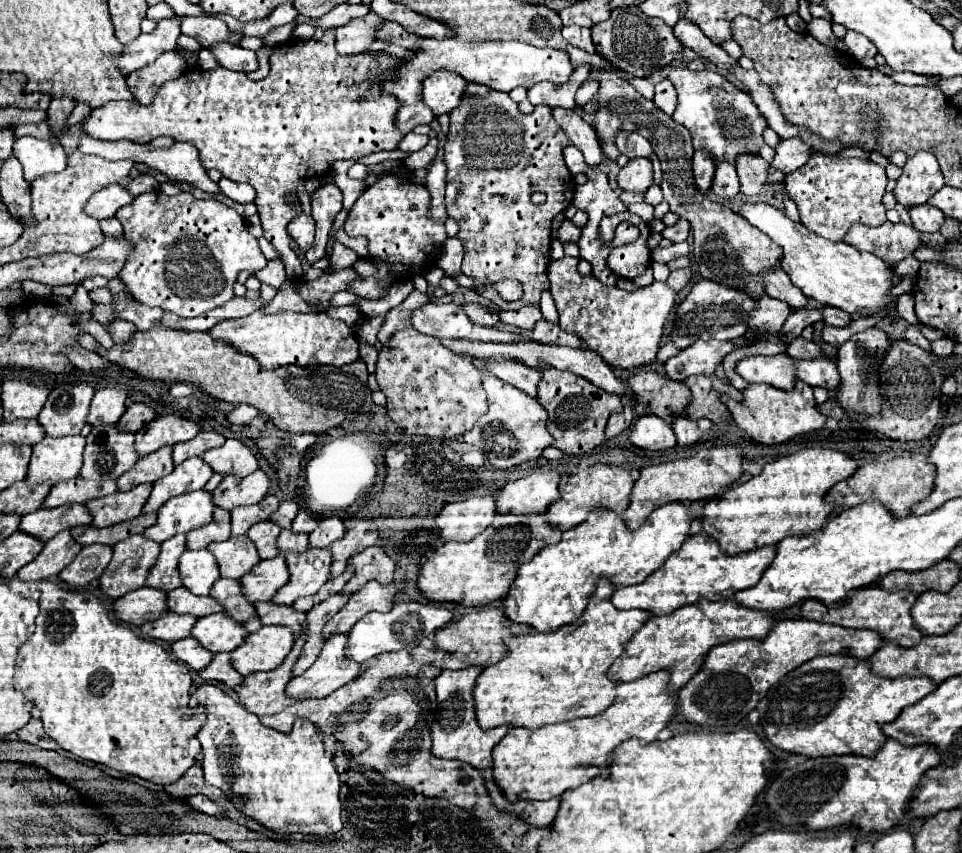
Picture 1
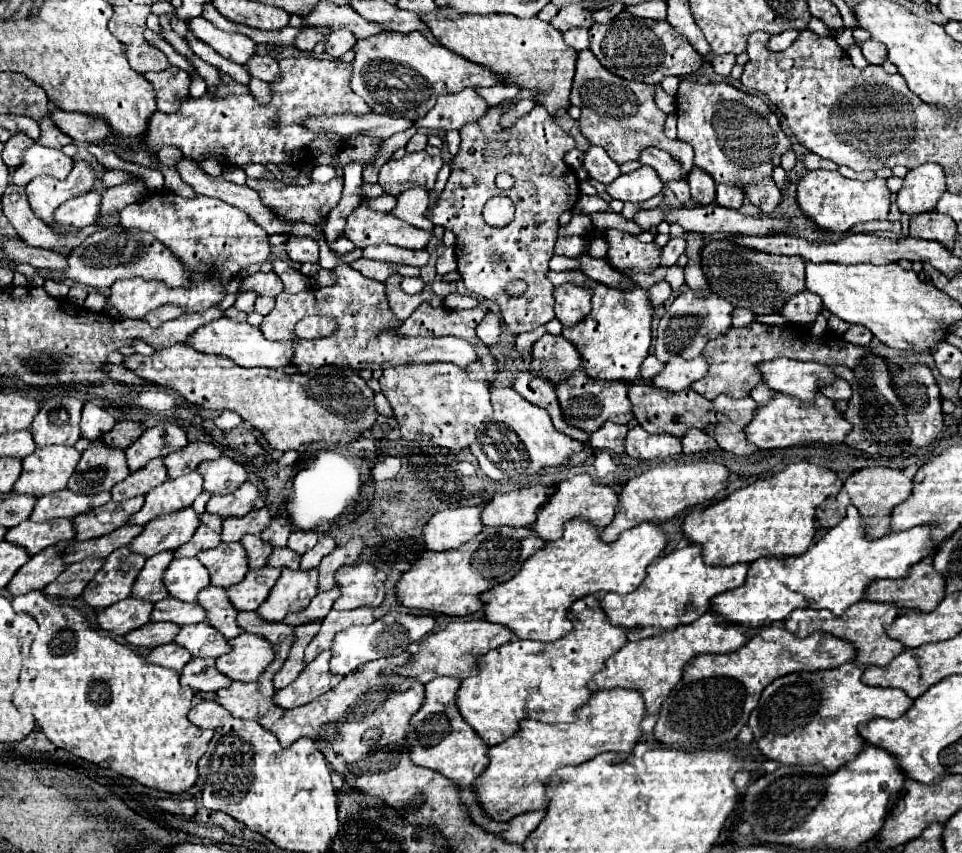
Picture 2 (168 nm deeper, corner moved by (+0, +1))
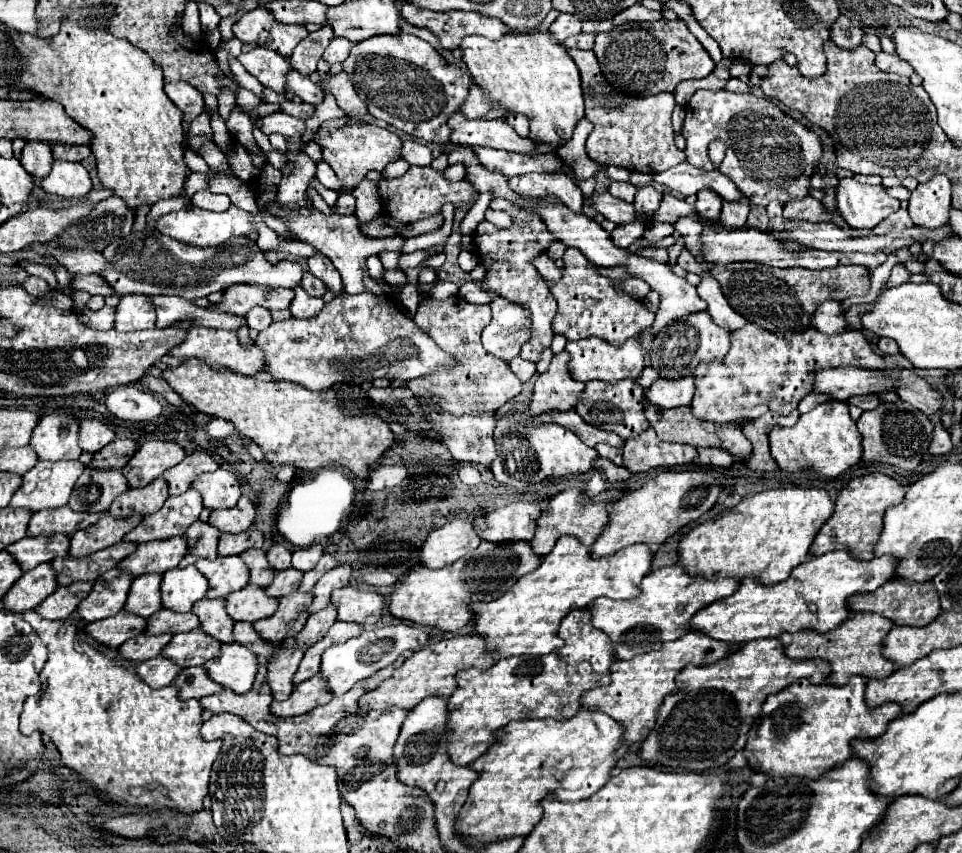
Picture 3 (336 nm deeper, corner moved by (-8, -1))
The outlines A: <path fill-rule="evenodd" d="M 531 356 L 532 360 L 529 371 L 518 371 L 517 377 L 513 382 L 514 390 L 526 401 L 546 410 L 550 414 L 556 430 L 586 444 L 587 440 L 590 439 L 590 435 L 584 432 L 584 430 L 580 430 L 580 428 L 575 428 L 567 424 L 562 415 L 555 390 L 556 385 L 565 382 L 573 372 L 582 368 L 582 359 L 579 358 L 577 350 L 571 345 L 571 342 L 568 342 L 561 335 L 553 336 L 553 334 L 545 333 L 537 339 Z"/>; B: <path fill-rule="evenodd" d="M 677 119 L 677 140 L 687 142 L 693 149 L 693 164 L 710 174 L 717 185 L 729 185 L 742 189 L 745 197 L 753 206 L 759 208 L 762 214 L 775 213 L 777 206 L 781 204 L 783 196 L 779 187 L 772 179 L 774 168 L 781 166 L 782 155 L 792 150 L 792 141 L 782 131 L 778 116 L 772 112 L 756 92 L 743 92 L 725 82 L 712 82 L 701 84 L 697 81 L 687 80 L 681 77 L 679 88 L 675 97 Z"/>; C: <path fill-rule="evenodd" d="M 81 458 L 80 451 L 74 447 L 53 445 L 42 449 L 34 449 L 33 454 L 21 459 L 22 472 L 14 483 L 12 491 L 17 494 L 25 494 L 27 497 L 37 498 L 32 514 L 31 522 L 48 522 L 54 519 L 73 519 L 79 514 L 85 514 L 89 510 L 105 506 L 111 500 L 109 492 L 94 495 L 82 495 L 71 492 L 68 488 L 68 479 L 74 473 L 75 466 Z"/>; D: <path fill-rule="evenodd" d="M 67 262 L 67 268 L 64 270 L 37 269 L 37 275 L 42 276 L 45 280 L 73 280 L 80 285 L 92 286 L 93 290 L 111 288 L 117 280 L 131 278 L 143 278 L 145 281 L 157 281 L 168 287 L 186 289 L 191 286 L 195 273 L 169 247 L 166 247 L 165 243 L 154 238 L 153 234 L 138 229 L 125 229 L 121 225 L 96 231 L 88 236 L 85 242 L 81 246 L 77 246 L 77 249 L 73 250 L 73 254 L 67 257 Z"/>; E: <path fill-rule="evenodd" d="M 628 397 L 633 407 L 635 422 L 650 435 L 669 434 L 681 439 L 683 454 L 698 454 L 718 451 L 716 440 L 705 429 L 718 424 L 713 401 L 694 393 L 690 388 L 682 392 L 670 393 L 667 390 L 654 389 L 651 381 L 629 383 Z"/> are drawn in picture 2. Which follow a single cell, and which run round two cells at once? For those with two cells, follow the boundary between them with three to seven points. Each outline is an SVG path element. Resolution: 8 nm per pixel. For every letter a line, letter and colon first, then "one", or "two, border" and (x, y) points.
A: two, border (529, 371), (534, 375), (537, 374), (545, 378), (555, 386)
B: two, border (771, 177), (766, 178), (760, 183), (751, 184), (744, 191)
C: two, border (66, 488), (51, 493), (37, 498)
D: one
E: two, border (704, 431), (699, 428), (692, 428), (681, 439)

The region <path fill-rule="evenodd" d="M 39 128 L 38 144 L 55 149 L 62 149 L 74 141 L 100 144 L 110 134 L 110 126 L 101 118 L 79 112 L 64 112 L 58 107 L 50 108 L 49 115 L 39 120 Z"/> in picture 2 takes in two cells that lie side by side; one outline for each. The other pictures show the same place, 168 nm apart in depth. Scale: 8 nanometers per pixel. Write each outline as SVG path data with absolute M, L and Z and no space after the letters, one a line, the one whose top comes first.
M58 107L50 108L49 118L62 133L73 138L78 143L97 143L109 137L110 126L101 118L87 116L79 112L64 112Z
M49 115L44 116L39 120L40 137L37 138L38 144L48 148L62 149L63 146L72 144L73 138L62 133L54 122L49 118Z

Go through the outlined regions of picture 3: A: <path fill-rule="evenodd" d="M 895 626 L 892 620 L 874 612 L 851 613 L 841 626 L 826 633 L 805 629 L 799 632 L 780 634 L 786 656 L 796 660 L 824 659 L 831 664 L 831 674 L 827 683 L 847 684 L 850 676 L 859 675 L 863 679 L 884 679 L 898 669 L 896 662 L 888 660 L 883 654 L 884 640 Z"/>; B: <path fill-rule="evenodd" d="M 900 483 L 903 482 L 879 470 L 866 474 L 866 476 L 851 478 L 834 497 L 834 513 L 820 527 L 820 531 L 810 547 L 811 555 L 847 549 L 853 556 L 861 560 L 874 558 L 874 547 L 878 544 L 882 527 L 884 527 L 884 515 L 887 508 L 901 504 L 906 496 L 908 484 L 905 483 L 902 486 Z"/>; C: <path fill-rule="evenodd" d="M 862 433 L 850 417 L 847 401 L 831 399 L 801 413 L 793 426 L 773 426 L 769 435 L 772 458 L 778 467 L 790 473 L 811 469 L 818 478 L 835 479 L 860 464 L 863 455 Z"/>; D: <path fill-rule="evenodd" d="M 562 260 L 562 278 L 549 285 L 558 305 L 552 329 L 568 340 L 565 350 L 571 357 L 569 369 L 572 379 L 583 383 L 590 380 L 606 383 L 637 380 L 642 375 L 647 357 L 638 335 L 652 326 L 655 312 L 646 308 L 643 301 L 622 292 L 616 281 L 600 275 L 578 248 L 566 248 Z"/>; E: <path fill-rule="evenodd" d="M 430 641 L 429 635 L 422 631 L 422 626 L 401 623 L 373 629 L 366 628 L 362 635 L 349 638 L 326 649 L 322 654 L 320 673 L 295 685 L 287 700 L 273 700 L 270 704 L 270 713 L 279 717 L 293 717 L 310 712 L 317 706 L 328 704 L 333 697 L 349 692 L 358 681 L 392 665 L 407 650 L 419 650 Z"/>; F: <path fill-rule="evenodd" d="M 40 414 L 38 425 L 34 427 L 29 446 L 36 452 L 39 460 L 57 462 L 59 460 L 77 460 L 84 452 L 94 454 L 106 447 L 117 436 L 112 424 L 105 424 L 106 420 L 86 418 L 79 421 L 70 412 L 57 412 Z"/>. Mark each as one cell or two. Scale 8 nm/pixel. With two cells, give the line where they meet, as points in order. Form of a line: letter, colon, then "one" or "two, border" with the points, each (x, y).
A: one
B: one
C: one
D: two, border (637, 335), (632, 335), (617, 345), (593, 335), (568, 341)
E: two, border (320, 672), (326, 681), (326, 687), (334, 696)
F: two, border (79, 421), (78, 446), (82, 451)

